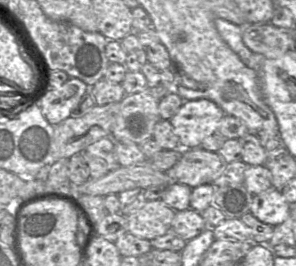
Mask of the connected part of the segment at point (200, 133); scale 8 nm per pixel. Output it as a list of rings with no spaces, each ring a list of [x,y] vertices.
[[[198,99],[184,101],[169,120],[183,149],[195,149],[210,136],[218,133],[225,113],[213,101]]]

